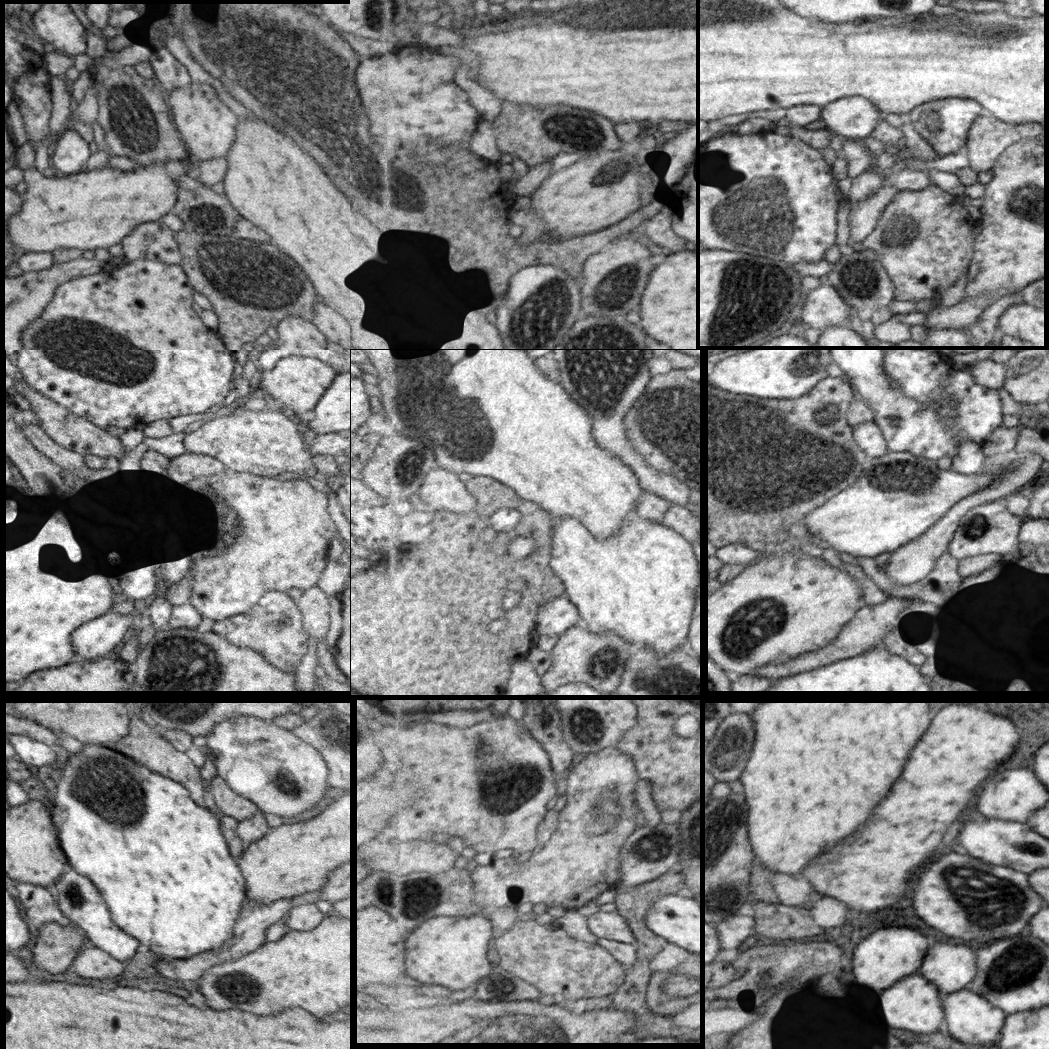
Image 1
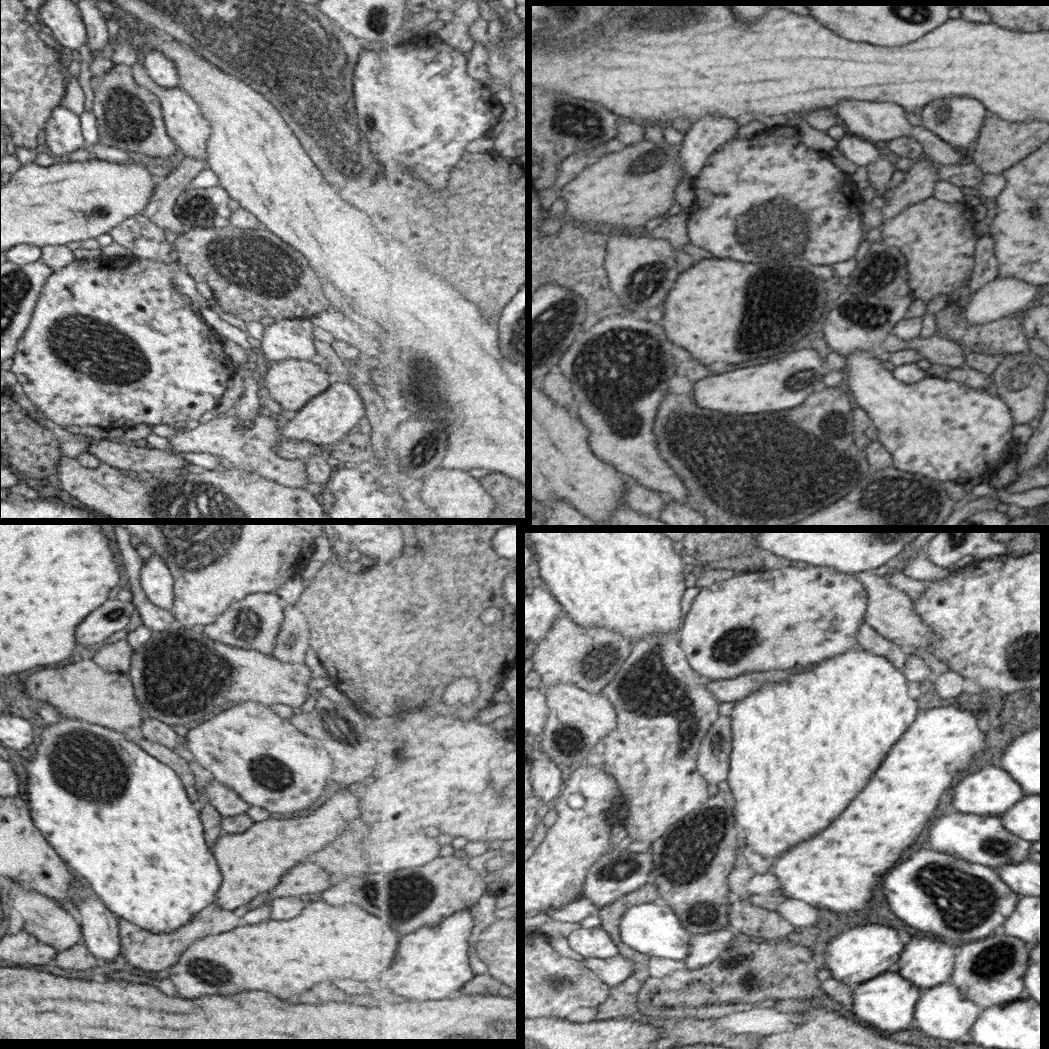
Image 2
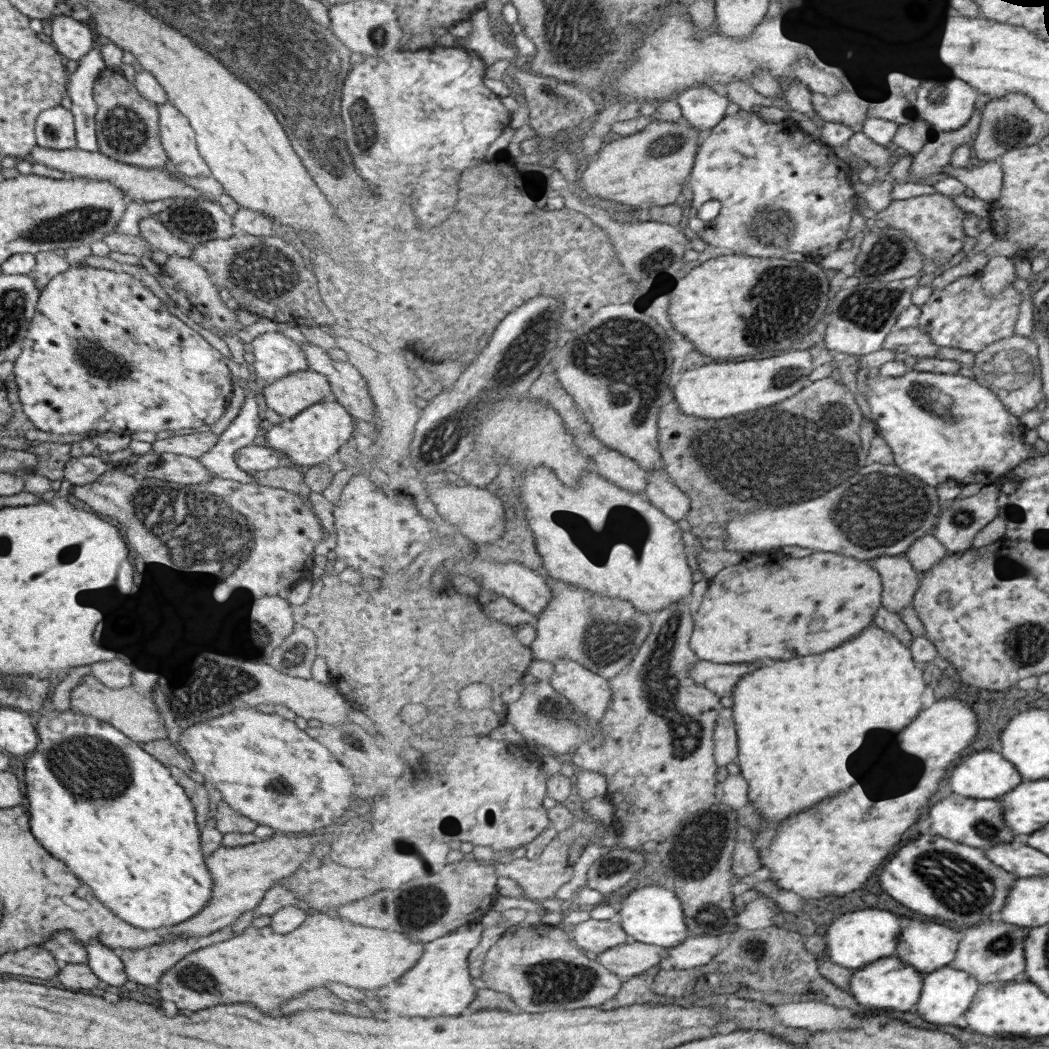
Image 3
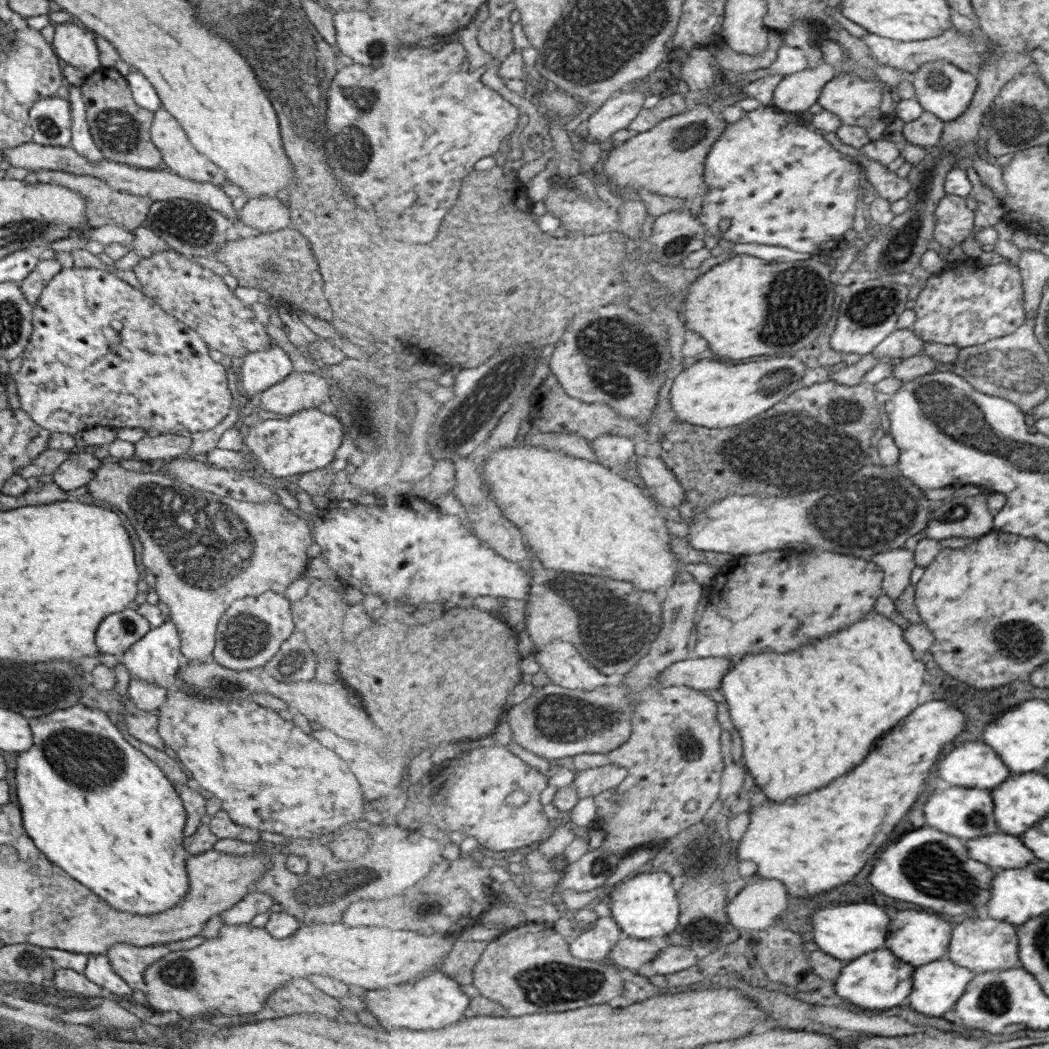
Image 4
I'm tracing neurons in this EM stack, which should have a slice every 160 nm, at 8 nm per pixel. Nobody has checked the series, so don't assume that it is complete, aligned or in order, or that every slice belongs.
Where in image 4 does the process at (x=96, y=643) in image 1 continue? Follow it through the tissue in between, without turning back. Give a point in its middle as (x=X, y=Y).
(x=118, y=632)

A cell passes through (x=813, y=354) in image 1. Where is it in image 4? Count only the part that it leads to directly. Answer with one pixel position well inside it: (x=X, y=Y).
(x=716, y=394)

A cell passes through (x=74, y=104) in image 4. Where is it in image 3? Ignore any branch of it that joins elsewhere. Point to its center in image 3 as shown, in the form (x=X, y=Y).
(x=80, y=84)

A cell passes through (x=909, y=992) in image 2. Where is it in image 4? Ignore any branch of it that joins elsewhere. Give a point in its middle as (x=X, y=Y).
(x=879, y=980)

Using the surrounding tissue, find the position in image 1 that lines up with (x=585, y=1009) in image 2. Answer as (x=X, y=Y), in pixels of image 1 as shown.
(x=601, y=994)

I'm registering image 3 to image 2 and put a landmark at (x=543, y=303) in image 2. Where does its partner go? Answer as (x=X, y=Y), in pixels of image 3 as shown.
(x=536, y=298)

